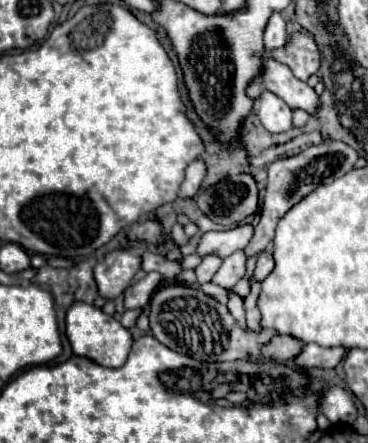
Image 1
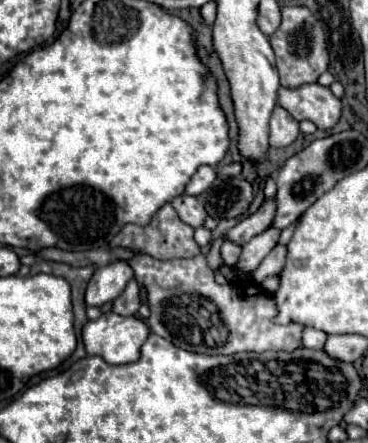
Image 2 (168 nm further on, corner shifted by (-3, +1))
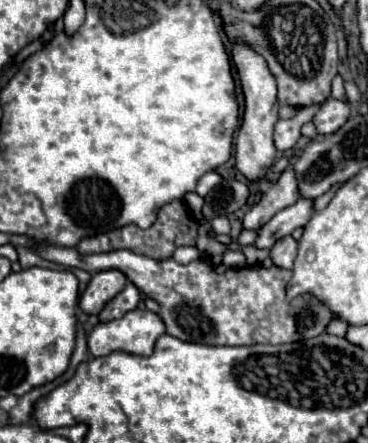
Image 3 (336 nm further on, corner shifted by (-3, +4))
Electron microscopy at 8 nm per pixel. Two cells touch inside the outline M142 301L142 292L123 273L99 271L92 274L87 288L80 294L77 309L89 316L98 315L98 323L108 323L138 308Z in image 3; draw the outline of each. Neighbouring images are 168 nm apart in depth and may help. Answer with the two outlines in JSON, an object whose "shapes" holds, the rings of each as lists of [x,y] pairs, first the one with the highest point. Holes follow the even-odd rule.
{"shapes":[[[[117,270],[99,271],[92,274],[87,288],[78,298],[77,309],[87,315],[98,315],[106,303],[114,299],[125,288],[128,280]]],[[[128,281],[123,291],[106,303],[105,307],[98,314],[98,323],[108,323],[108,321],[114,321],[114,319],[120,319],[128,311],[138,308],[142,301],[142,292],[132,281]]]]}

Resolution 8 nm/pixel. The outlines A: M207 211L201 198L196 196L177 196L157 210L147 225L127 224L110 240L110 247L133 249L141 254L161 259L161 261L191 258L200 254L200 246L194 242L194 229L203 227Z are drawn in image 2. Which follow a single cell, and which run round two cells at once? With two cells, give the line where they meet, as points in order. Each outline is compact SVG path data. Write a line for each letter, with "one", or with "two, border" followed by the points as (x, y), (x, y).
A: two, border (171, 203), (178, 217), (194, 228)

